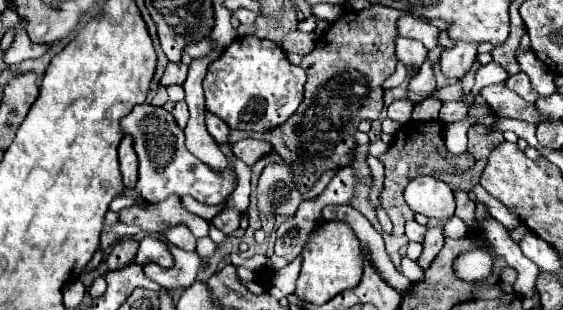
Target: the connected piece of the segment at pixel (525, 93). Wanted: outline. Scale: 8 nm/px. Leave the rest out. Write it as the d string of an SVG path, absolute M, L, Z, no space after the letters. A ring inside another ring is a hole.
M516 73L516 75L512 75L508 81L506 81L506 87L510 87L512 91L516 91L522 99L526 99L528 103L536 103L536 99L538 99L538 95L532 91L532 87L530 87L530 79L528 79L528 75L526 73Z

